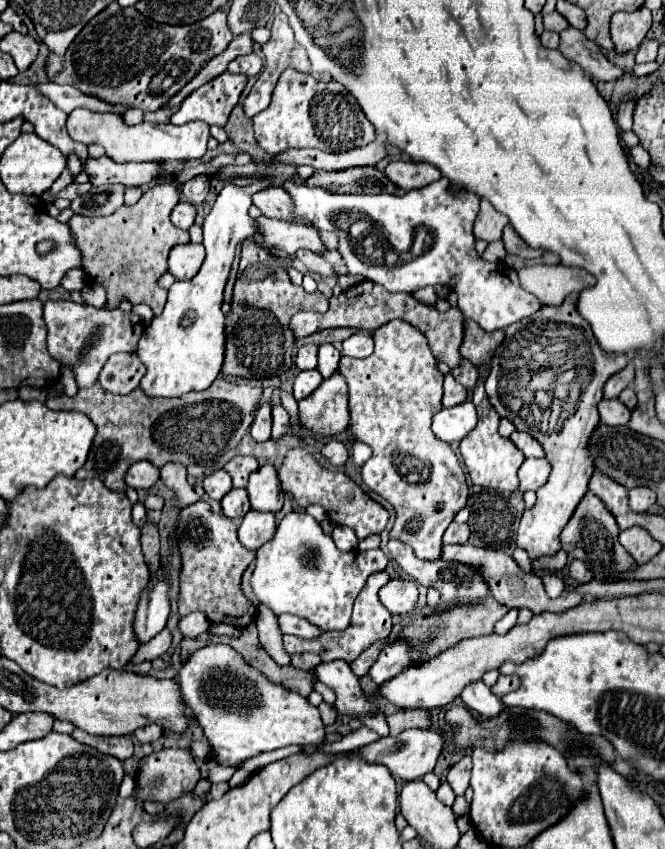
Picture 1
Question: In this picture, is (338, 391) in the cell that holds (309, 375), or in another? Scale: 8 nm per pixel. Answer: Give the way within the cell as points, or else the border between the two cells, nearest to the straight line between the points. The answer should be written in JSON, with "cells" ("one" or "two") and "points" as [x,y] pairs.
{"cells":"two","points":[[298,401],[310,396],[320,386],[323,379]]}

